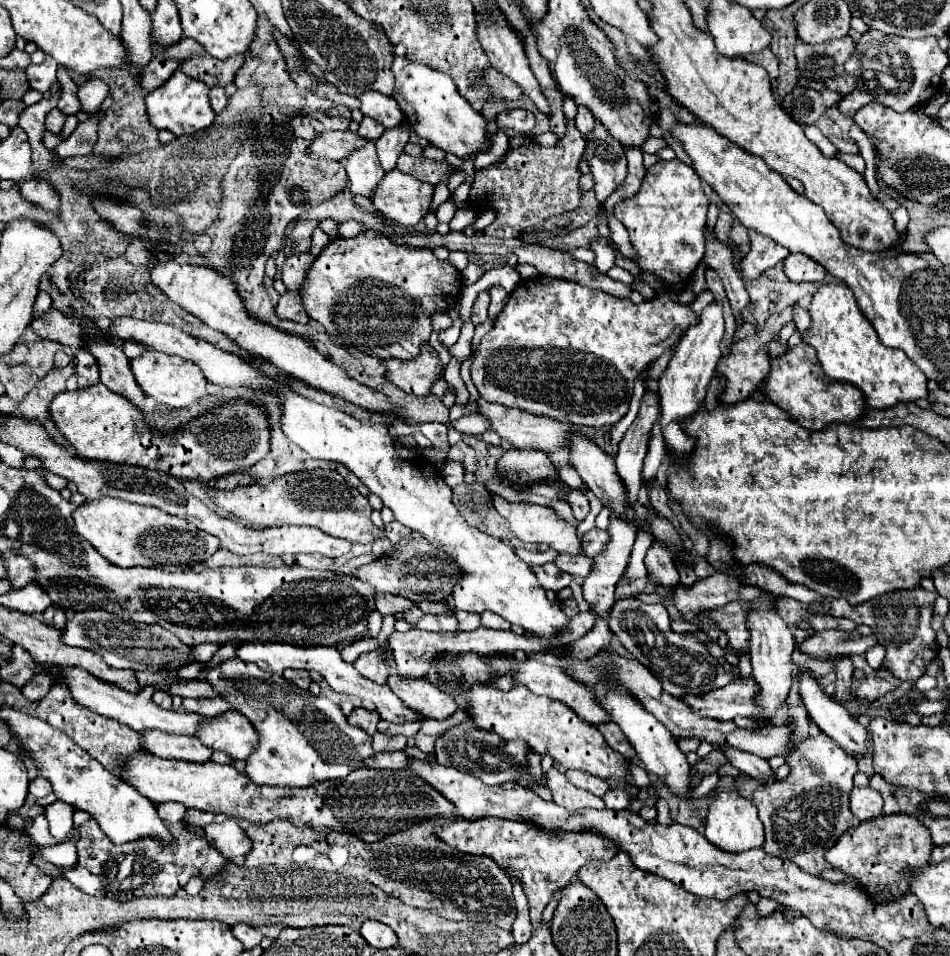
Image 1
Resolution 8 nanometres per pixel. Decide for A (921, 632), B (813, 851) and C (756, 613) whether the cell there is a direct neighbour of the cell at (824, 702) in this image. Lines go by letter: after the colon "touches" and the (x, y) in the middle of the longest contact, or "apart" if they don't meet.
A: apart
B: touches (839, 745)
C: touches (793, 677)

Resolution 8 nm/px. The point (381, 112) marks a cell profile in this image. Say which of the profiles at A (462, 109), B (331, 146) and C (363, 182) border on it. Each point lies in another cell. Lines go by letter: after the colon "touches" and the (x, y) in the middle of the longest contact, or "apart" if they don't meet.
A: touches (400, 108)
B: apart
C: apart

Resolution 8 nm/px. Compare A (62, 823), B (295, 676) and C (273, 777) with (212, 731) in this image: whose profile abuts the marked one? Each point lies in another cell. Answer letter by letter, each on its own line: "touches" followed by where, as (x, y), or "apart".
A: apart
B: apart
C: touches (253, 729)

